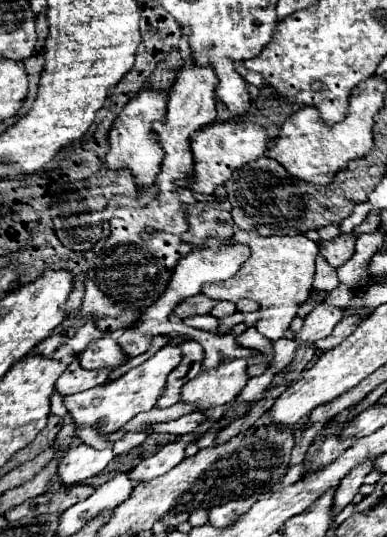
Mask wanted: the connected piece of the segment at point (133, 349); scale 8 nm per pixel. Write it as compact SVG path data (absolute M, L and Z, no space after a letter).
M126 327L120 337L120 347L124 347L128 357L144 353L152 343L152 337L144 337L136 327Z

